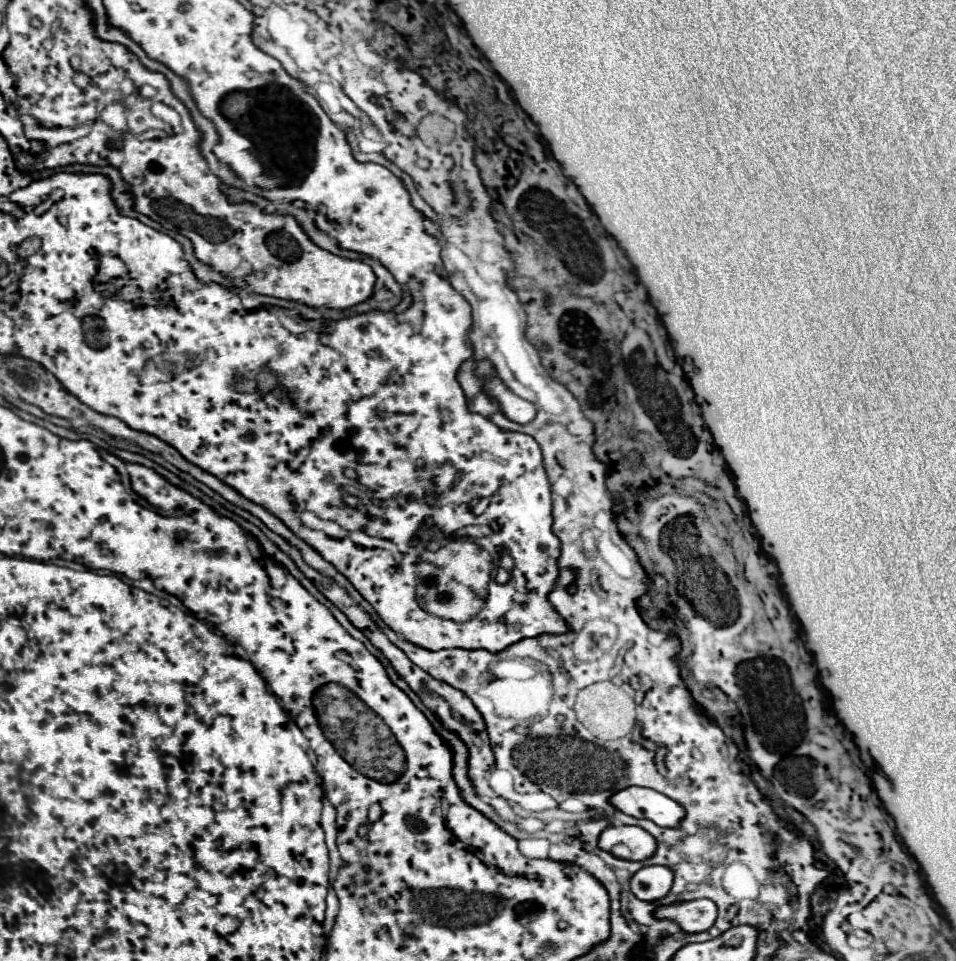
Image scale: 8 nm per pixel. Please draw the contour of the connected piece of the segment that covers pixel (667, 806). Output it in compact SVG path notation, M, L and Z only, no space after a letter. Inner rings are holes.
M628 787L618 791L610 797L610 803L622 813L650 819L664 829L680 827L686 817L686 809L678 801L646 787Z

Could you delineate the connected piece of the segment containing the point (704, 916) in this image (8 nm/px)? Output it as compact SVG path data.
M701 898L690 901L690 903L660 907L656 909L656 915L660 915L660 919L672 919L680 923L680 927L688 933L700 933L714 925L718 907L712 899Z

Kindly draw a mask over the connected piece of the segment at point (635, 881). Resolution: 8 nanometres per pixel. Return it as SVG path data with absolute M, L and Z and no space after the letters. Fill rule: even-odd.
M664 865L642 867L630 881L632 893L642 901L660 901L672 889L672 869Z

